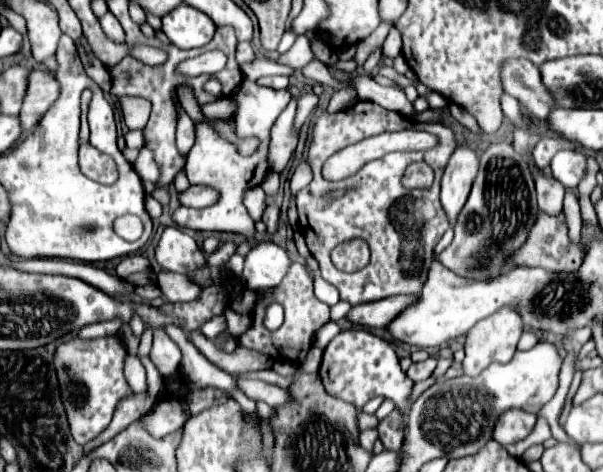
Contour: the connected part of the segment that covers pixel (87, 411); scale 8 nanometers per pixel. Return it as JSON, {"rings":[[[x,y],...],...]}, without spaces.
{"rings":[[[118,334],[92,340],[72,336],[56,348],[54,366],[58,378],[62,378],[62,404],[72,438],[78,444],[84,446],[96,438],[110,424],[118,402],[132,396],[132,390],[124,378],[126,354],[126,344]]]}

